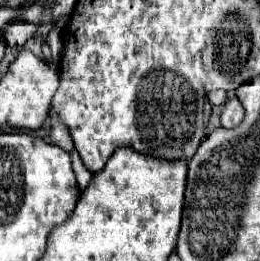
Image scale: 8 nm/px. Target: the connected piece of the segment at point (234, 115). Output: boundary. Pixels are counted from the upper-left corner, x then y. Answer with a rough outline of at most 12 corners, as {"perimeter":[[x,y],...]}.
{"perimeter":[[239,99],[223,105],[221,127],[231,129],[243,121]]}

